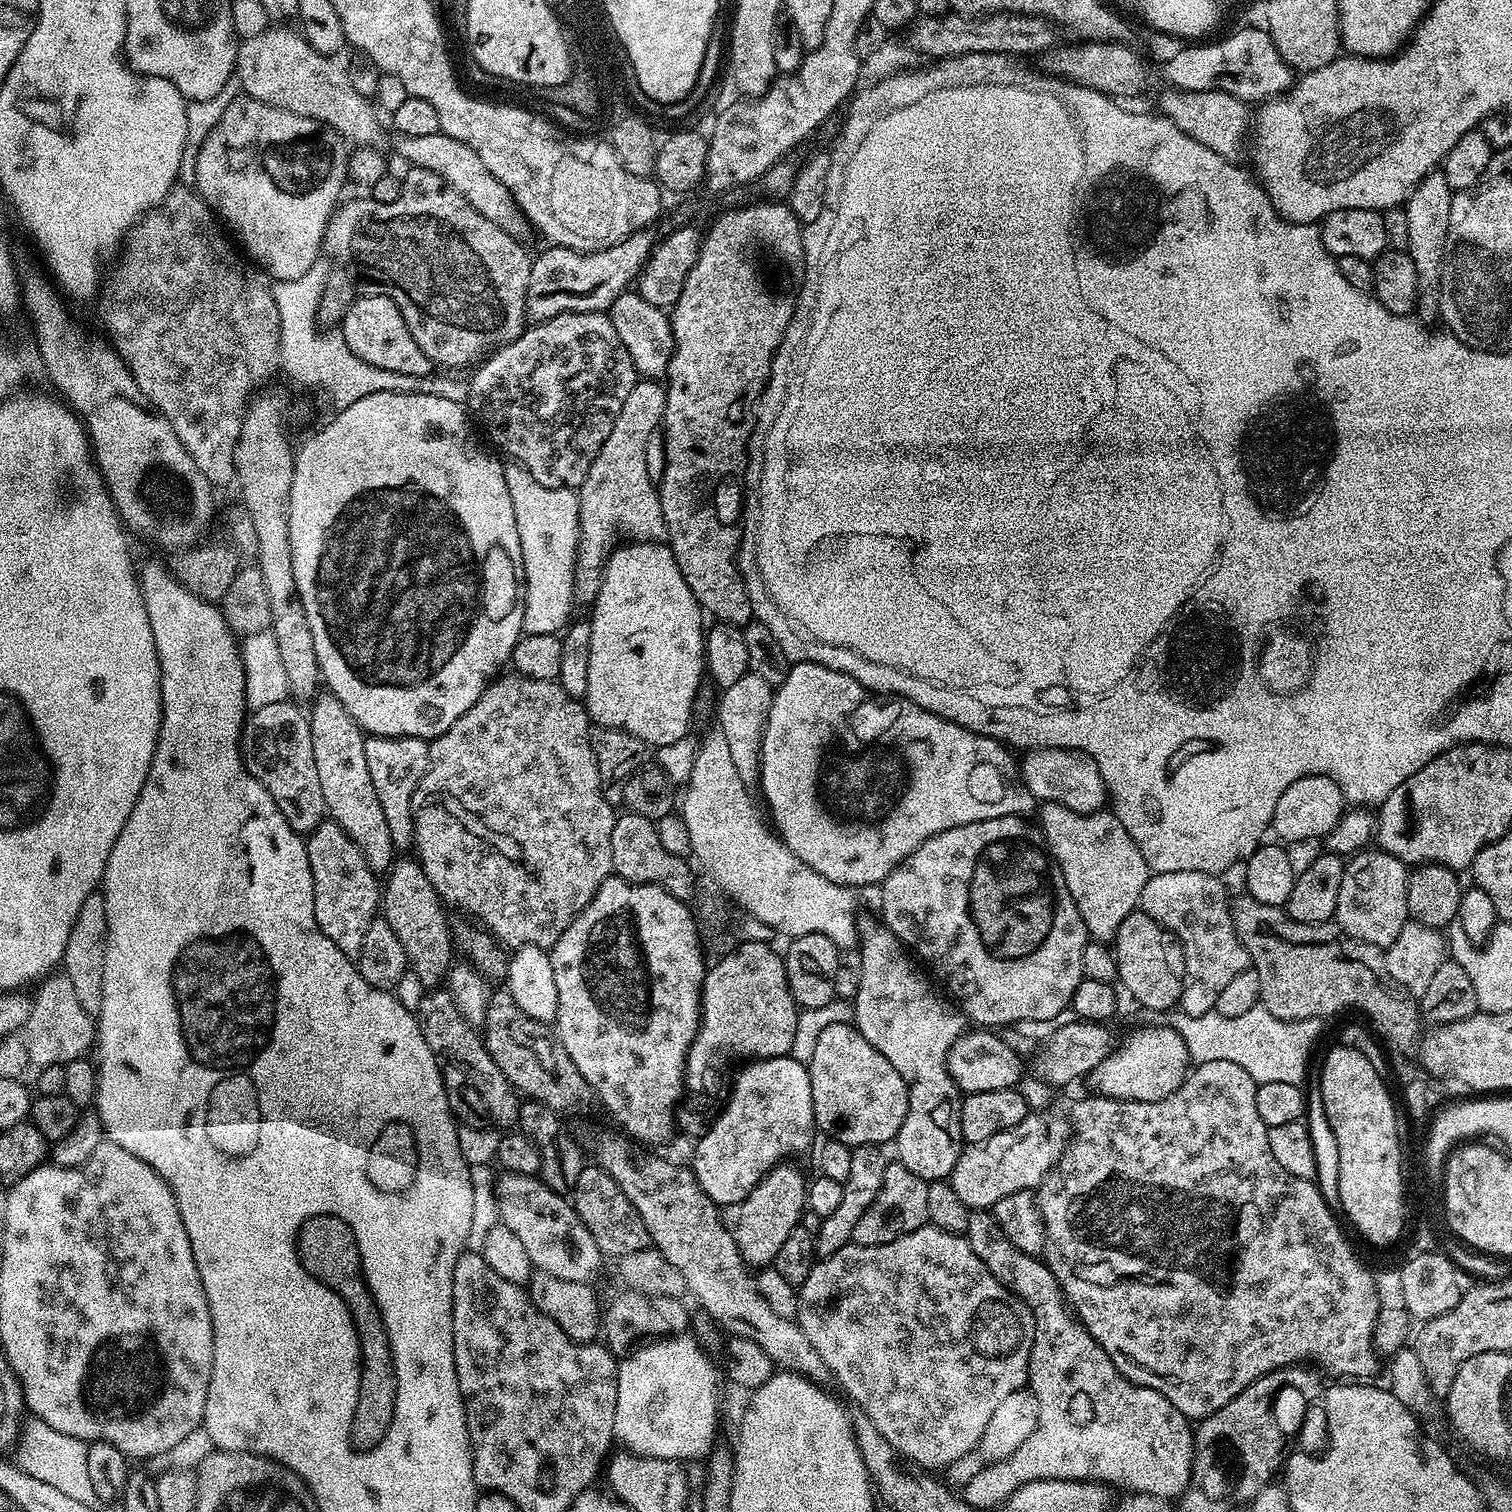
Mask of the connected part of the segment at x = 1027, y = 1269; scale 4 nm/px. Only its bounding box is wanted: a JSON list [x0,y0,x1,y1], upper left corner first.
[962,1210,1194,1510]

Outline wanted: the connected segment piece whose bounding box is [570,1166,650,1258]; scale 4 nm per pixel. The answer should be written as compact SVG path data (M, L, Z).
M585 1166L582 1174L578 1174L576 1187L570 1193L572 1207L580 1216L580 1221L590 1230L594 1242L600 1247L605 1257L619 1258L626 1254L634 1254L634 1250L649 1247L648 1231L630 1198L622 1194L618 1182L610 1178L599 1166Z

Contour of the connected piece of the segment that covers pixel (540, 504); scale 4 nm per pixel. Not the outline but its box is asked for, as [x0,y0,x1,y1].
[504,464,580,635]

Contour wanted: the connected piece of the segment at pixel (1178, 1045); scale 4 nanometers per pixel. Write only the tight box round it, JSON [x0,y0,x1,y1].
[1086,1028,1190,1102]

